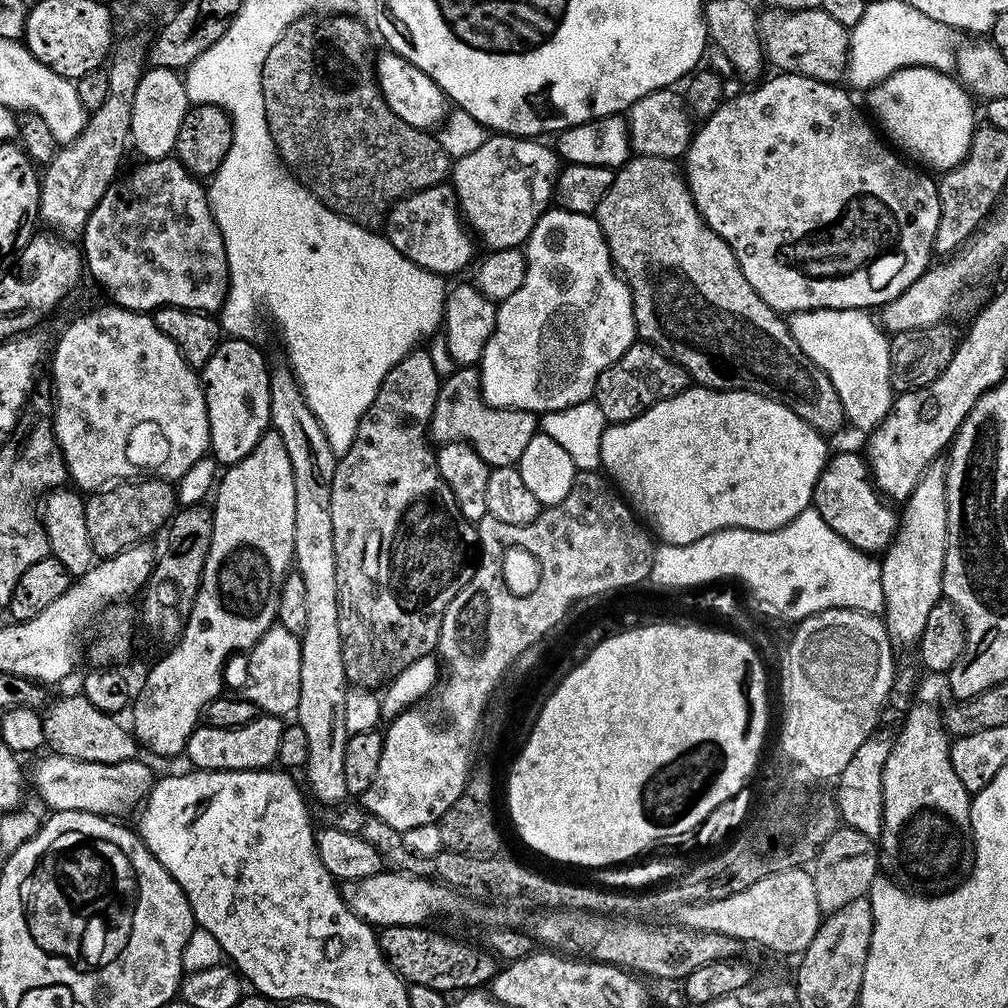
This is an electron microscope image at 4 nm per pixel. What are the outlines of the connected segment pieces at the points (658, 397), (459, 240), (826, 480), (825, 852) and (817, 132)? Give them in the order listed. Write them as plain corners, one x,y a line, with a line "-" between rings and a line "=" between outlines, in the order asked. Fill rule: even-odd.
637,342
632,344
618,362
606,366
596,383
594,399
608,424
625,424
635,416
641,416
658,402
682,394
690,386
688,371
674,362
654,345
=
448,182
435,184
399,200
388,212
386,235
403,256
410,258
410,262
435,272
441,278
449,278
462,271
468,263
473,263
474,236
461,217
460,201
=
833,451
829,455
812,491
811,507
816,509
822,522
826,522
830,530
834,530
834,534
850,542
850,546
860,552
883,553
896,537
897,509
892,509
895,507
885,499
876,483
872,481
872,471
861,453
859,456
856,452
=
845,824
839,826
824,842
812,862
812,881
821,913
828,915
848,902
867,895
879,875
878,866
880,859
877,843
=
793,72
772,75
776,76
770,77
765,84
757,83
752,86
757,88
752,88
749,92
740,92
737,96
729,95
718,106
718,110
714,110
714,114
710,114
710,118
693,131
692,141
688,143
688,149
682,157
682,171
688,181
688,189
694,198
696,209
708,228
728,243
742,274
746,274
746,282
750,282
750,286
758,290
758,298
762,298
762,302
766,302
766,306
770,306
775,312
791,314
819,308
879,309
898,298
898,294
905,292
930,267
934,256
932,243
938,230
940,213
937,181
931,180
927,171
913,166
907,159
897,155
878,135
877,129
870,123
862,108
860,113
859,106
840,86
818,82
814,78
806,78

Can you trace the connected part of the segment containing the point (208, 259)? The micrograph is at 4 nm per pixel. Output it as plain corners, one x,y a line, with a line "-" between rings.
175,155
163,156
157,160
144,160
140,162
137,168
132,168
128,173
126,172
113,180
112,185
106,190
106,194
102,194
98,206
94,206
88,221
84,223
82,264
87,275
89,272
112,295
111,303
113,305
128,308
131,312
148,314
157,308
165,308
169,304
170,306
189,308
209,314
219,313
221,306
224,304
224,296
228,293
228,255
226,254
226,246
220,233
220,227
212,213
212,207
208,205
208,193
205,185
197,177
191,176
186,170
186,166
182,166
182,162
177,160

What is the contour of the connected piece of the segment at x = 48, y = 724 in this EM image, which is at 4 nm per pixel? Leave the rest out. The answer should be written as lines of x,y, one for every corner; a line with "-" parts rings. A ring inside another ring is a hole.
83,694
55,700
47,705
44,716
44,743
55,755
75,760
101,760
104,764
137,759
136,737
125,725
123,728
116,721
119,719
113,713
98,710
98,706
90,706

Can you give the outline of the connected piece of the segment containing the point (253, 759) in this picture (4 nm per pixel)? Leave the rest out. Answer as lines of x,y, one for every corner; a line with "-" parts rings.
257,715
256,719
237,728
209,728
197,726
190,734
186,757
193,769
206,772
258,772
276,764
278,745
282,742
285,721
279,716

